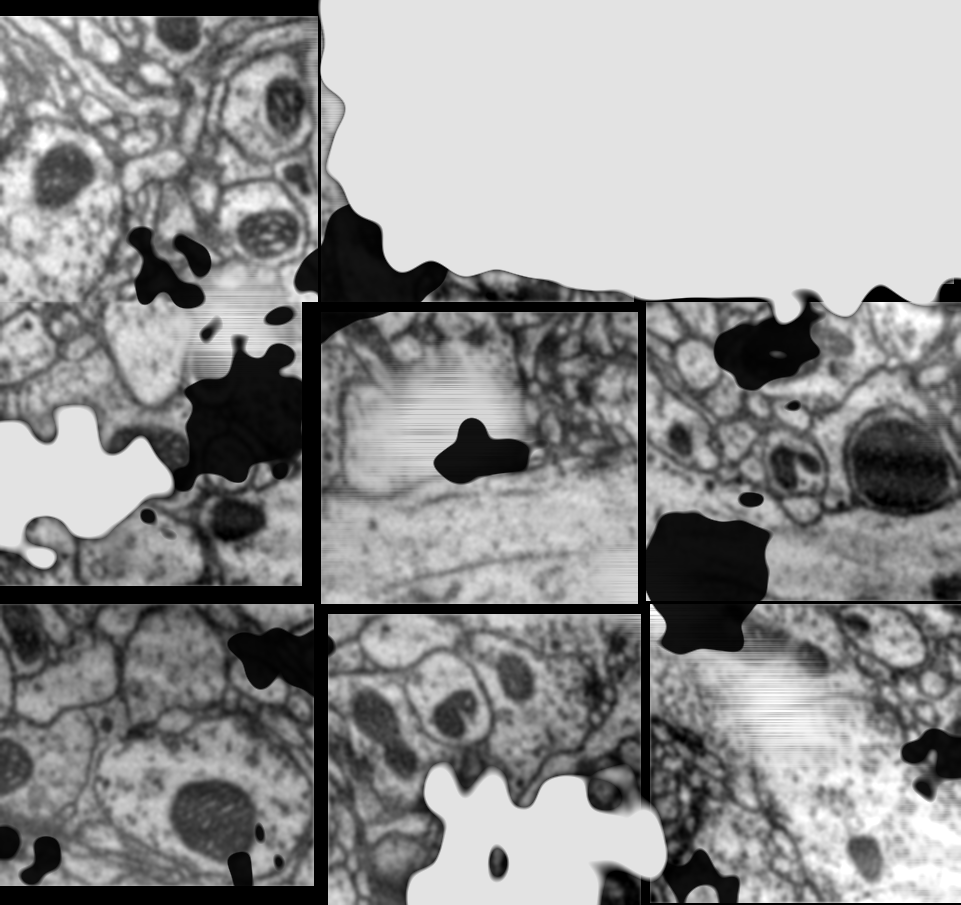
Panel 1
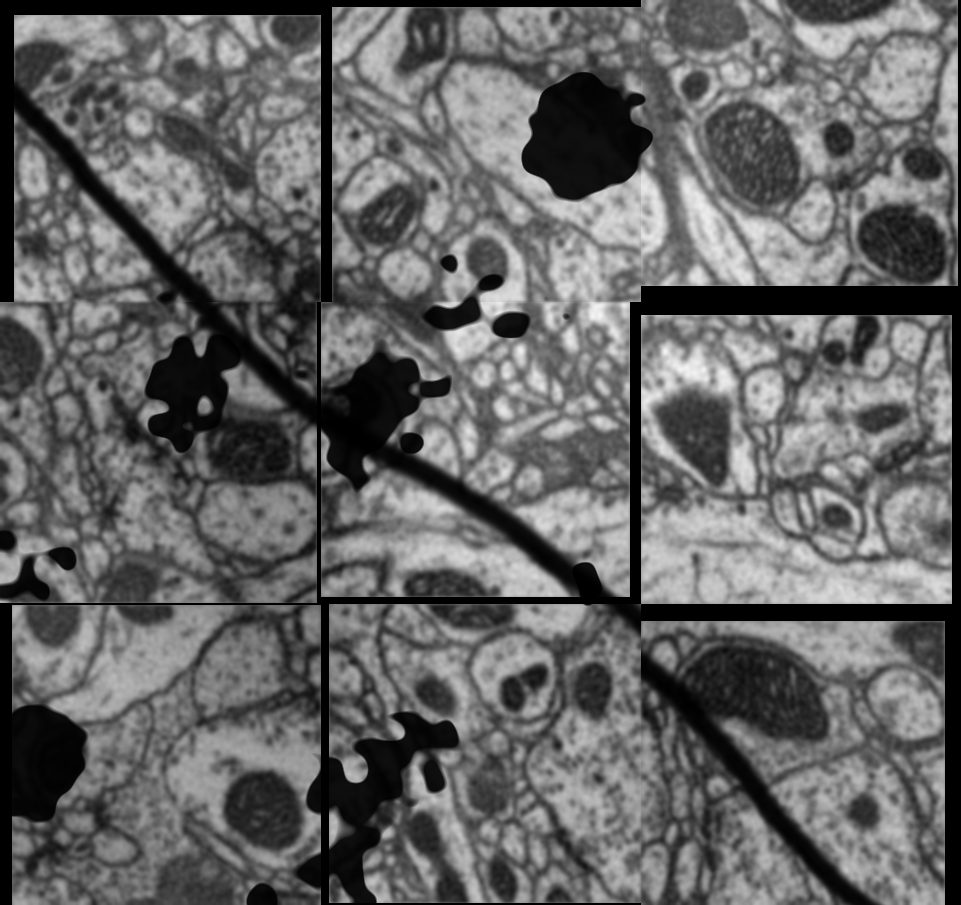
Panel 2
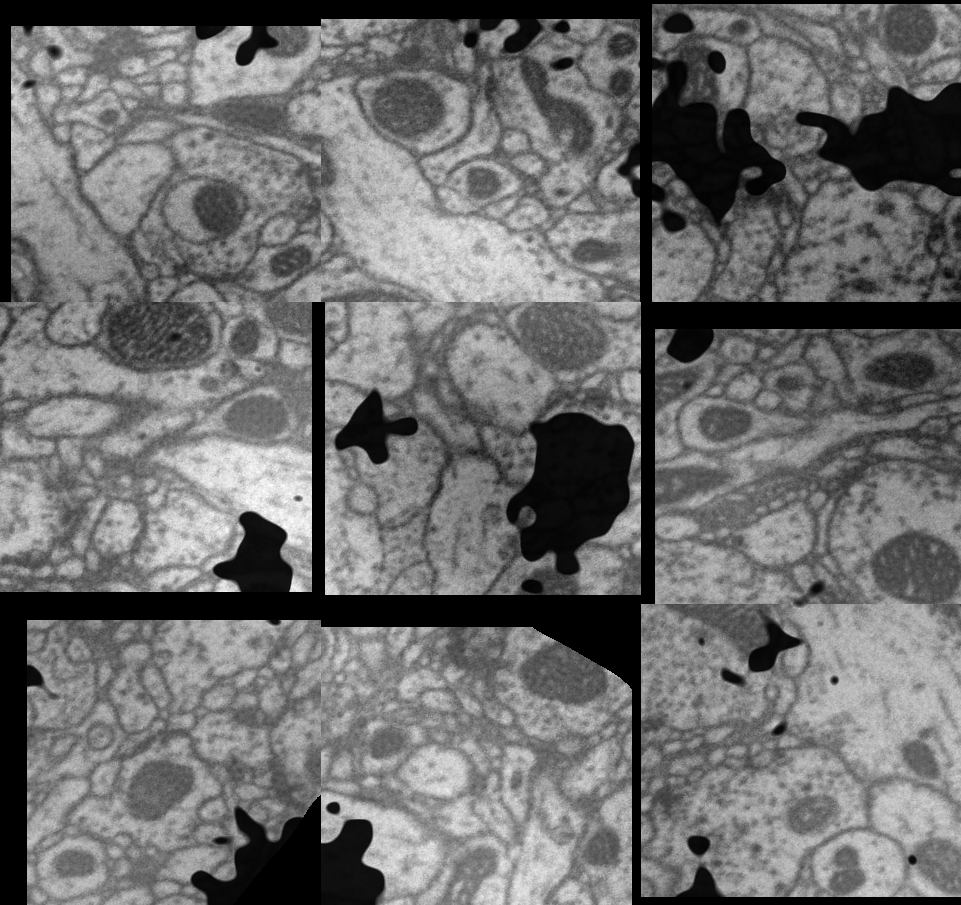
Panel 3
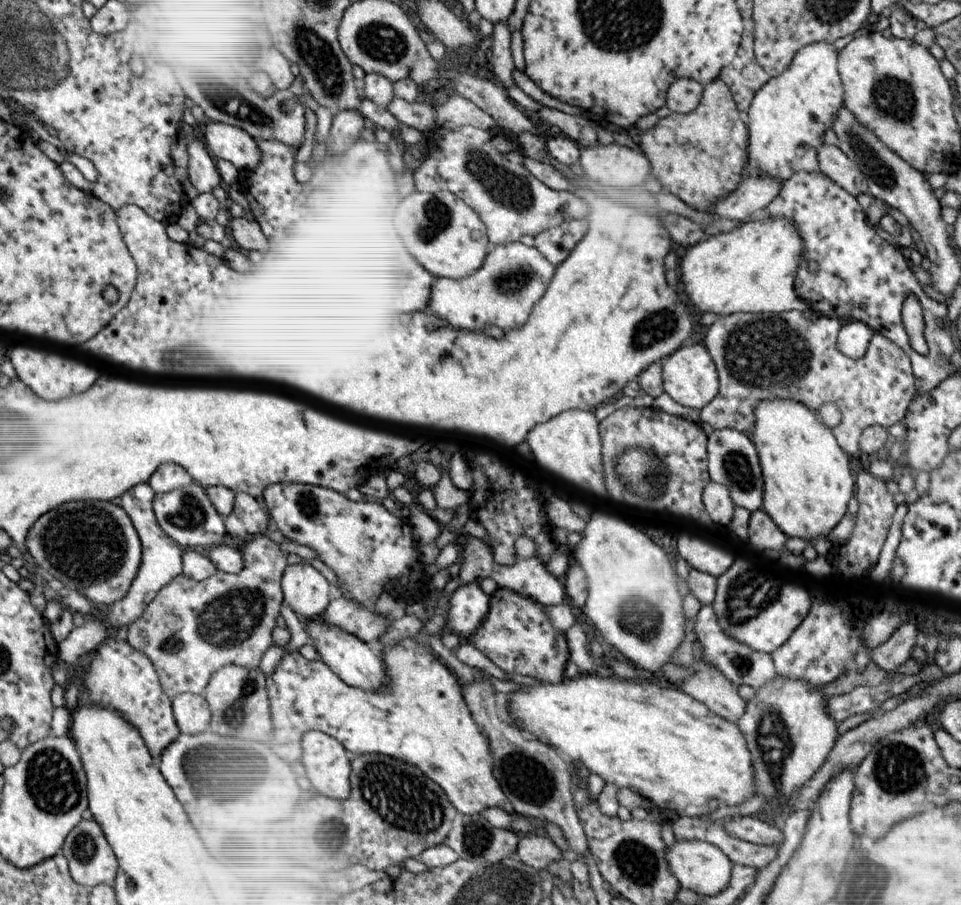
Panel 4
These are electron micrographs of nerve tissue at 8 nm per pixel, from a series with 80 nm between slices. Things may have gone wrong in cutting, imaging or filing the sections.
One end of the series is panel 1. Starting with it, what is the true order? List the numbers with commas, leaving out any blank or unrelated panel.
1, 4, 3, 2

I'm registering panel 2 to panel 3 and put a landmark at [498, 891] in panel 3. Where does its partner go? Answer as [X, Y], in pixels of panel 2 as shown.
[388, 33]

